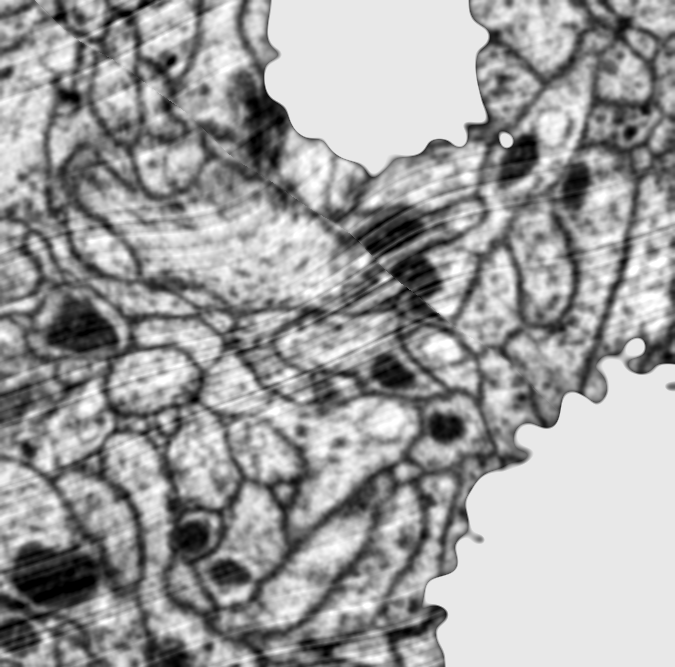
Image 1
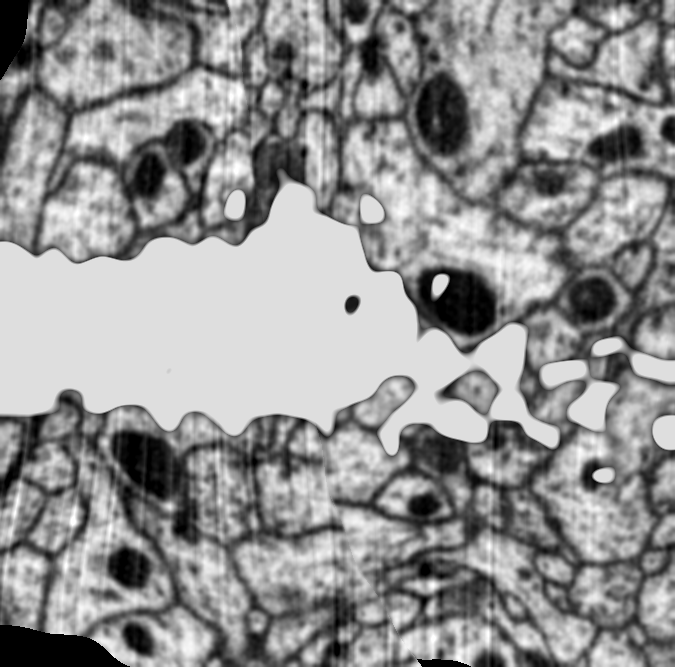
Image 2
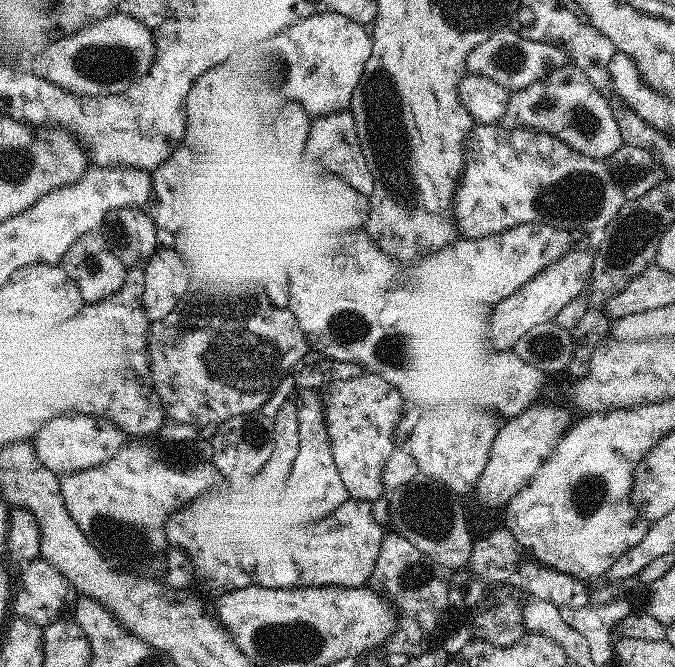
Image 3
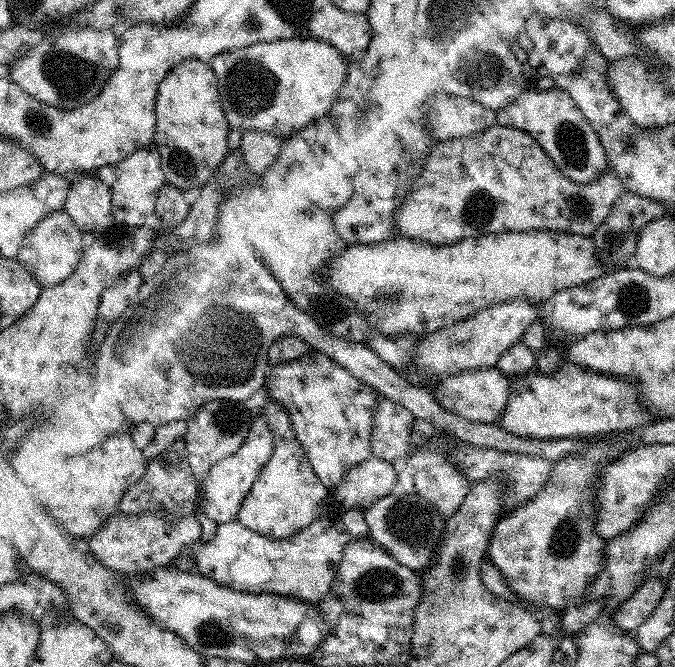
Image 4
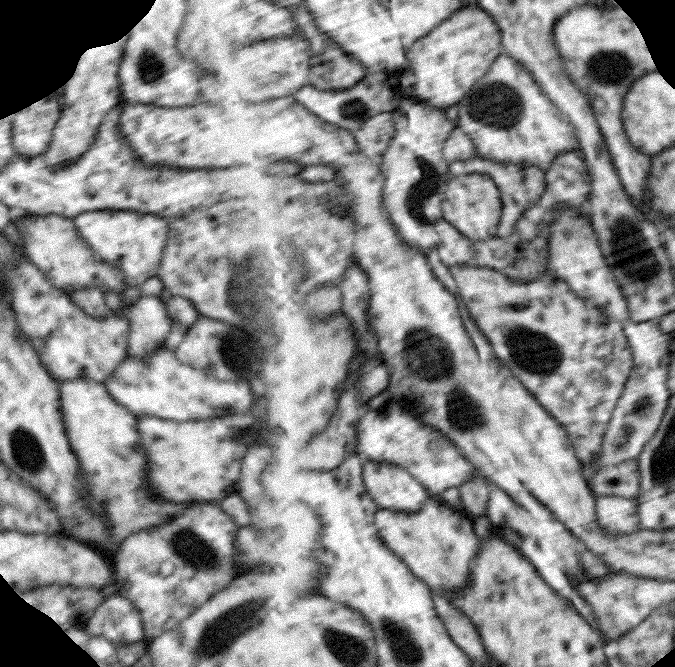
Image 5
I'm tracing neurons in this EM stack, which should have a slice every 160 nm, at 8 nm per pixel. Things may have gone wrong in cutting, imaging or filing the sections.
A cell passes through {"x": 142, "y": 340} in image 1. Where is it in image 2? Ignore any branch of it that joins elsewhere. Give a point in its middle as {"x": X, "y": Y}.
{"x": 374, "y": 93}

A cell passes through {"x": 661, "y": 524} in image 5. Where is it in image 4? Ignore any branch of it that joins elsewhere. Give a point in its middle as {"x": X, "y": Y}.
{"x": 671, "y": 166}

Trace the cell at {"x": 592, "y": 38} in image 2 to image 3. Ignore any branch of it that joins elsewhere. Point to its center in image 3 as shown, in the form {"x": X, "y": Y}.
{"x": 485, "y": 100}

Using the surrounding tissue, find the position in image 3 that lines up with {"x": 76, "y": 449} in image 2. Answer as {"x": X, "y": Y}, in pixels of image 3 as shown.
{"x": 58, "y": 553}

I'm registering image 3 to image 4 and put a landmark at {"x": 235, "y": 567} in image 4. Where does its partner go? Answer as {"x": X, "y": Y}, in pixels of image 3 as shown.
{"x": 272, "y": 572}

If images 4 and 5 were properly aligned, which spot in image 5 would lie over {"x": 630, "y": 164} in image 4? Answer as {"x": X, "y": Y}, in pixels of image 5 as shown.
{"x": 659, "y": 456}

